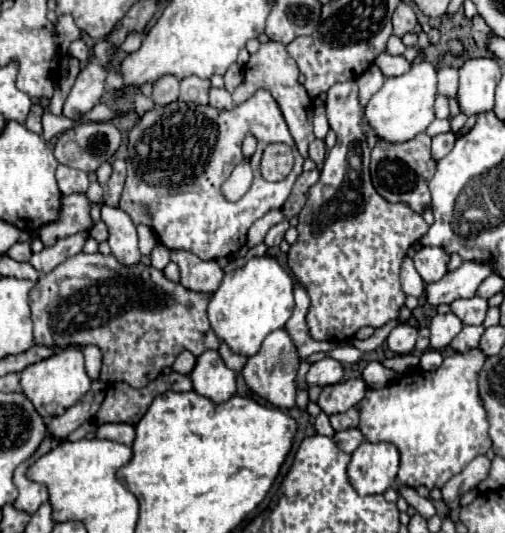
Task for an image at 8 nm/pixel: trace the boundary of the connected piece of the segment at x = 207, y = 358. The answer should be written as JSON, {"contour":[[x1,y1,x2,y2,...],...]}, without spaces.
{"contour":[[206,350,196,358,196,370,192,370,190,380,198,394,216,404,226,402,236,394,236,372,224,364,216,350]]}

